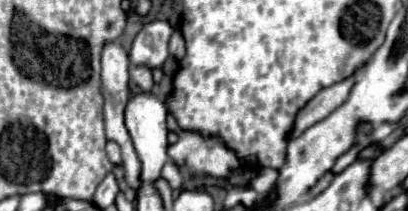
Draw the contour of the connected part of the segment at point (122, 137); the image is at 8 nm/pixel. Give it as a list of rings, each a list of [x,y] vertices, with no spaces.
[[[118,41],[104,43],[102,49],[102,97],[104,97],[104,125],[108,141],[114,141],[122,149],[122,167],[126,171],[126,181],[132,189],[140,185],[140,161],[136,161],[136,151],[132,149],[132,141],[128,131],[124,129],[124,101],[128,101],[128,81],[130,81],[130,61],[126,49]]]

